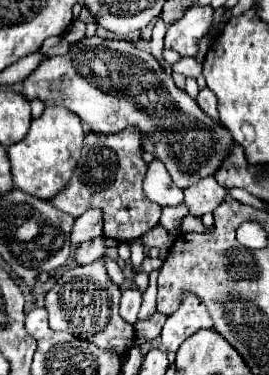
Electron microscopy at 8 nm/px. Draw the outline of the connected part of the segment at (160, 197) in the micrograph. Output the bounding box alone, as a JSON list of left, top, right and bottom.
[143,159,183,207]

